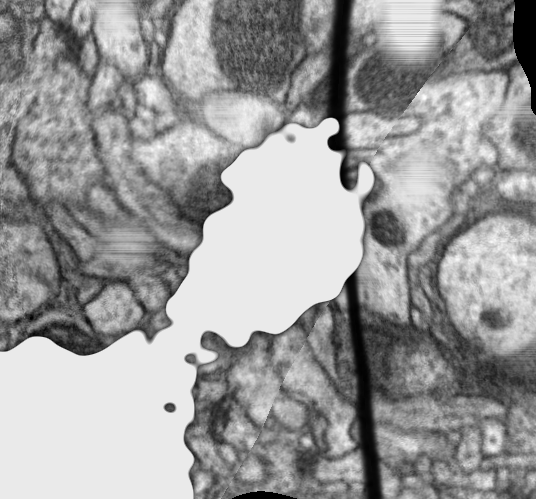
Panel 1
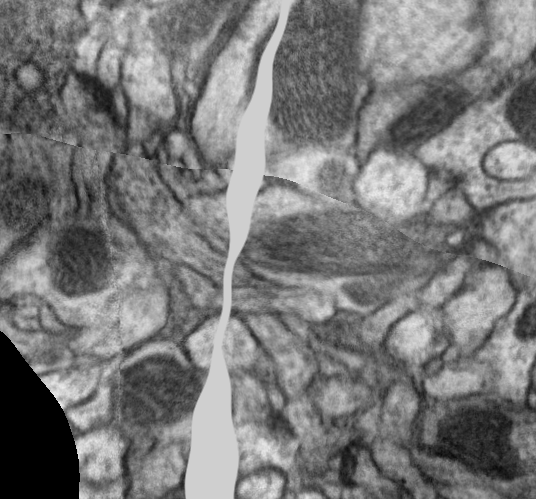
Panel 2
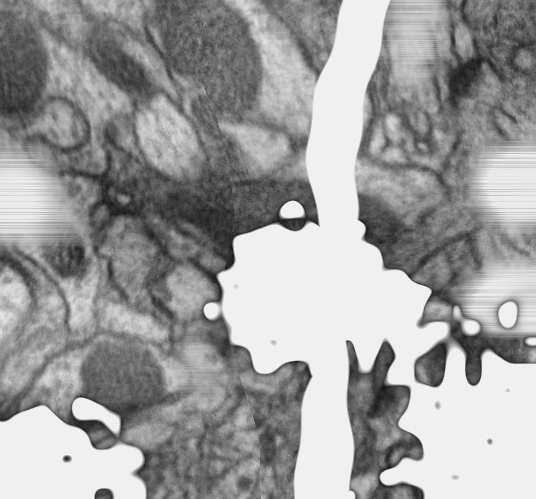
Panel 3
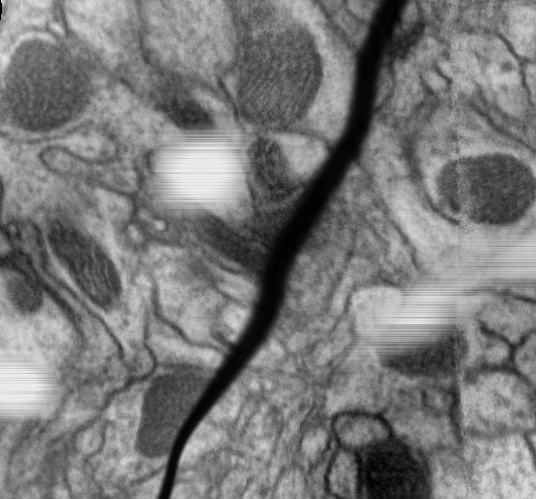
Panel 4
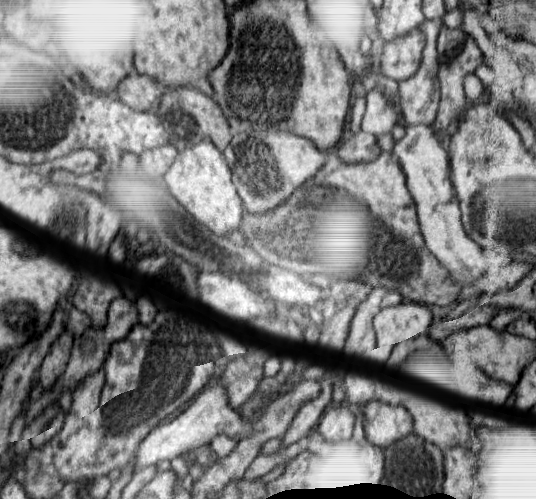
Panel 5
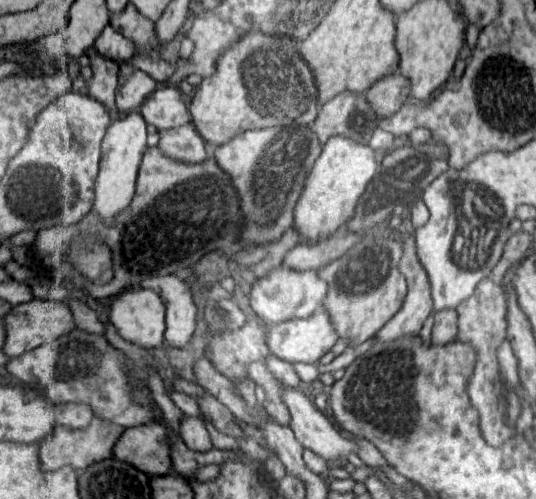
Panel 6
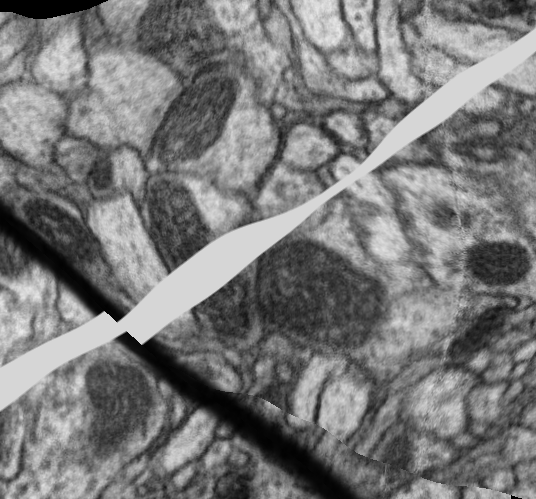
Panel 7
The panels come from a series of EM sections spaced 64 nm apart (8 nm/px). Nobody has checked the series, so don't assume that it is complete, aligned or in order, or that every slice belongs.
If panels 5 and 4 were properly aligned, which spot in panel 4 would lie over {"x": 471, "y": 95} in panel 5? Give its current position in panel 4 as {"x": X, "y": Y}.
{"x": 429, "y": 82}

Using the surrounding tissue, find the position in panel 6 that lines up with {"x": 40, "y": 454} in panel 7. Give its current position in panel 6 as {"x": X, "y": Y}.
{"x": 461, "y": 421}

